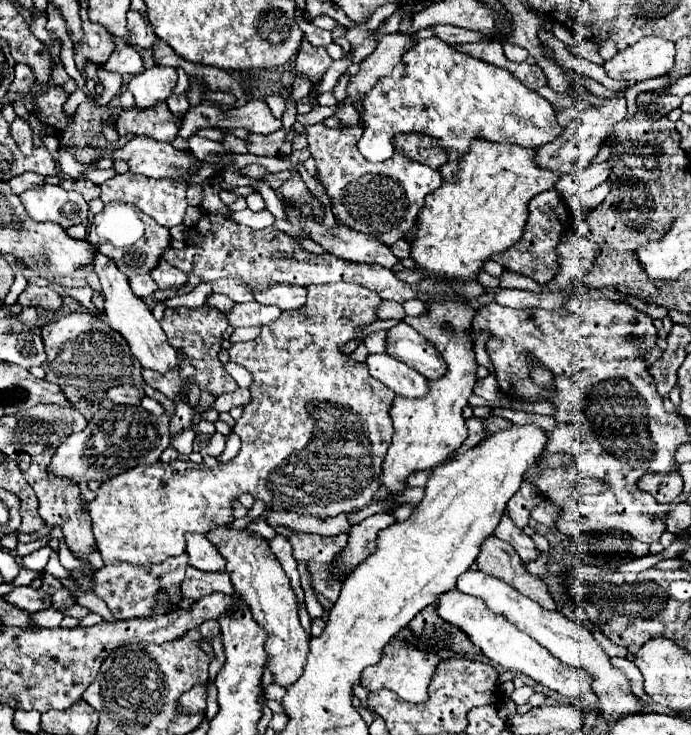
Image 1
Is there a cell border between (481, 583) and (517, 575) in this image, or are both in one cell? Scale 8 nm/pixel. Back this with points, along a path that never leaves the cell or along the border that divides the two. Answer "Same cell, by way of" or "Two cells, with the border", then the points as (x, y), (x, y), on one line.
Two cells, with the border (478, 570), (503, 580), (503, 583), (513, 586), (520, 594), (527, 596), (530, 600), (534, 600), (542, 608), (551, 611), (557, 610)

